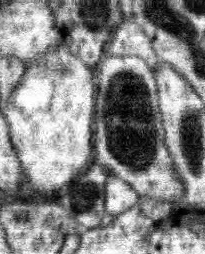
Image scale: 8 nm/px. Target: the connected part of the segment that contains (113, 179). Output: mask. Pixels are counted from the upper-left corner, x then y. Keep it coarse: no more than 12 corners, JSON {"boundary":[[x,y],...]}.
{"boundary":[[109,173],[105,210],[114,217],[138,204],[129,183]]}

